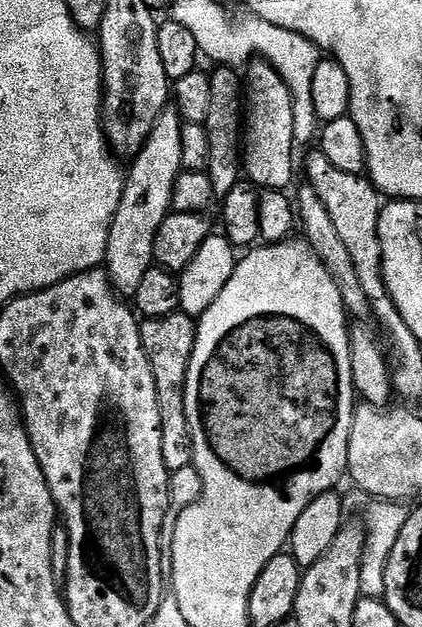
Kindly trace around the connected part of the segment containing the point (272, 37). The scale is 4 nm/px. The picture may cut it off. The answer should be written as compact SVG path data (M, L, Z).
M248 18L249 20L229 20L225 24L225 49L221 52L220 63L224 67L236 69L237 64L240 66L248 65L249 61L254 58L264 58L273 65L276 72L283 78L283 82L287 82L287 86L293 95L295 105L295 141L298 145L309 144L318 139L319 121L315 114L315 106L313 104L313 96L311 95L311 86L315 79L315 66L319 66L319 62L323 59L321 49L316 48L307 38L303 38L299 34L295 34L291 30L283 30L279 26L271 26L271 22L263 22L256 18Z

